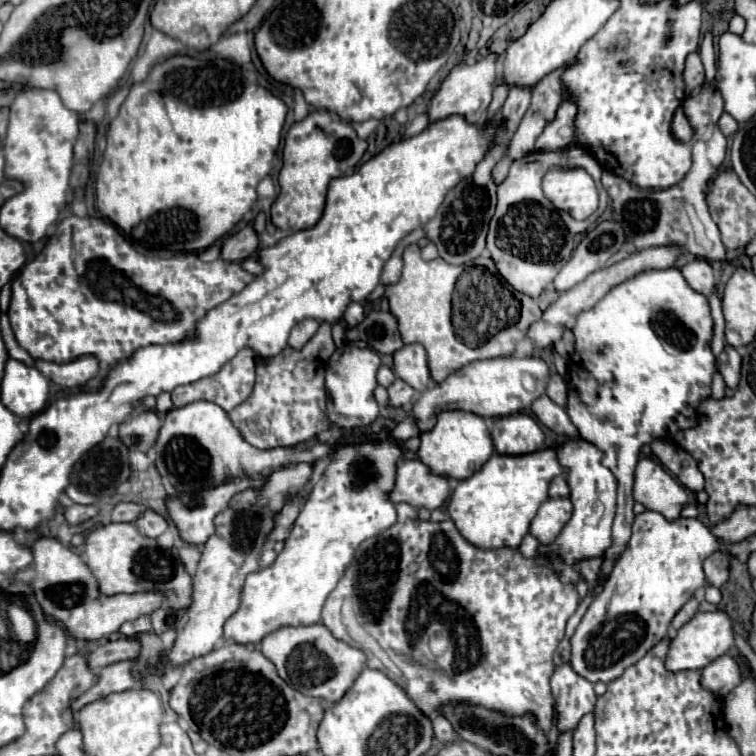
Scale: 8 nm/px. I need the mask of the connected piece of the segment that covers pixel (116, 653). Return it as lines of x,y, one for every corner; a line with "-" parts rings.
117,639
117,641
109,641
89,653
85,653
87,659
87,667
101,669
105,665
117,663
117,661
125,661
125,659
133,659
139,653
139,645
131,639

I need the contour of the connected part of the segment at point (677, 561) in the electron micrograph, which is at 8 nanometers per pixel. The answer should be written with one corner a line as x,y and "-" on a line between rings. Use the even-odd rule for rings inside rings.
655,511
635,515
627,549
615,561
603,593
593,599
571,637
569,663
573,671
591,683
609,683
637,663
667,635
673,615
687,603
691,593
705,585
701,563
717,551
717,547
717,539
699,519
667,521

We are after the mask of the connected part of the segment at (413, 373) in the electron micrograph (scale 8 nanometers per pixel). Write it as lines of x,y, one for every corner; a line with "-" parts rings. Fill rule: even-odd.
405,345
403,349
393,353
393,367
395,375
411,385
415,391
425,391
433,385
429,367
427,367
427,353
421,345

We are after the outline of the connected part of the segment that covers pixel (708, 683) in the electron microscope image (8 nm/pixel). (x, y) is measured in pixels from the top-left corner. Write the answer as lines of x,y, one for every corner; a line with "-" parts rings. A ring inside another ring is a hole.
721,655
701,669
701,683
707,691
713,691
713,695
725,697
727,691
741,683
739,665
729,655

